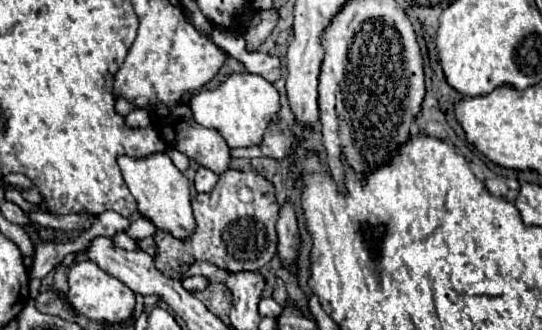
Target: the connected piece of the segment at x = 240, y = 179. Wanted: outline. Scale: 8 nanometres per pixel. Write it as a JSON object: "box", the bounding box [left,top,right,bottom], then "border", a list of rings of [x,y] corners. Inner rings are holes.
{"box":[154,170,278,280],"border":[[[226,170],[220,174],[220,180],[212,192],[198,194],[192,198],[192,210],[196,228],[186,238],[174,238],[170,232],[156,230],[154,242],[158,246],[154,254],[154,266],[172,280],[184,280],[190,264],[210,262],[218,268],[230,272],[256,272],[264,268],[276,254],[276,220],[278,220],[278,202],[274,194],[274,184],[256,172],[238,172]],[[240,188],[250,188],[254,194],[252,202],[242,202],[238,192]]]}

